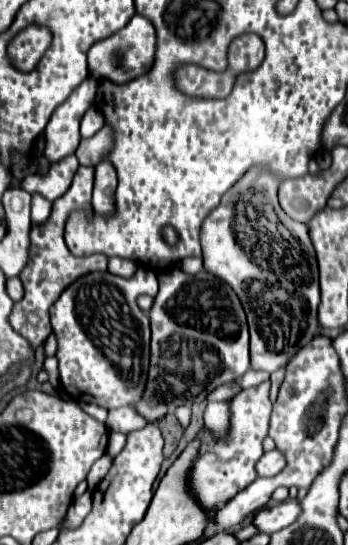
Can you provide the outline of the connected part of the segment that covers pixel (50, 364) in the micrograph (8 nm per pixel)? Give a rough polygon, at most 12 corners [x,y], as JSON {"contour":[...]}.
{"contour":[[58,358],[44,360],[44,370],[50,374],[50,384],[58,388]]}

